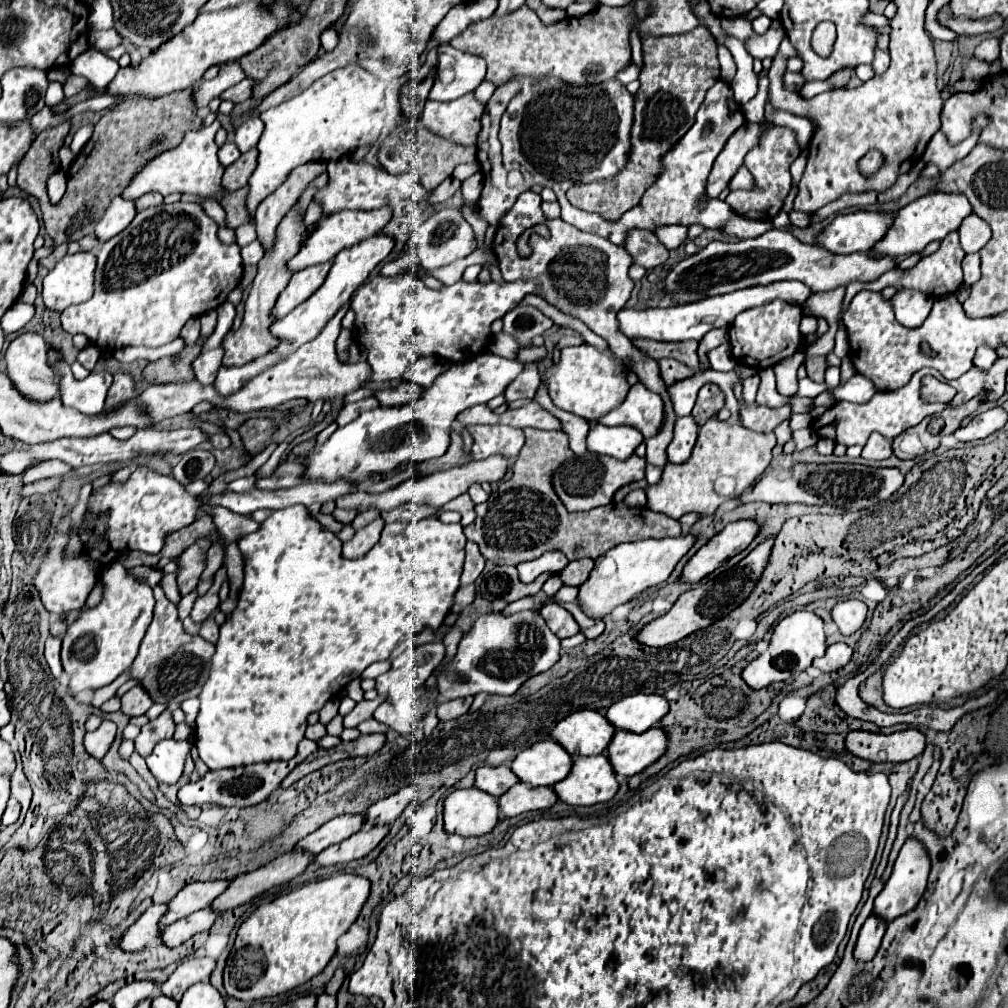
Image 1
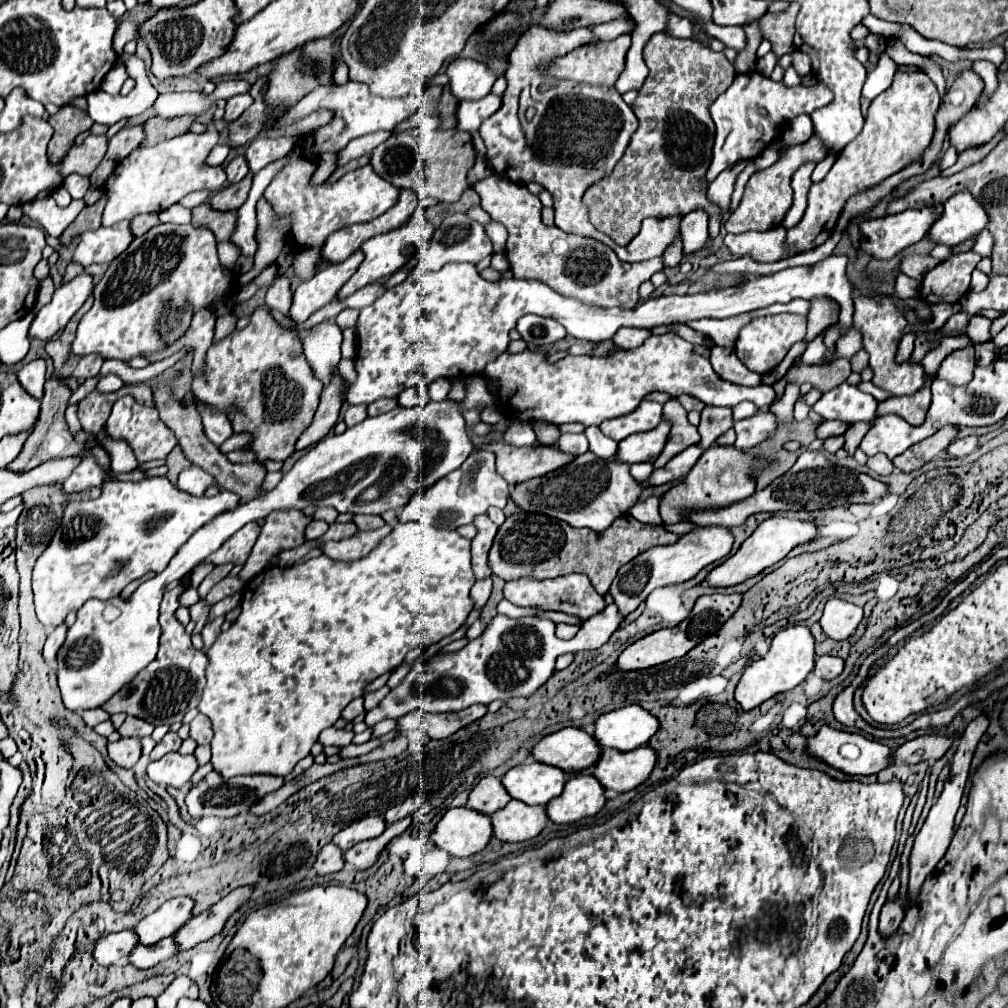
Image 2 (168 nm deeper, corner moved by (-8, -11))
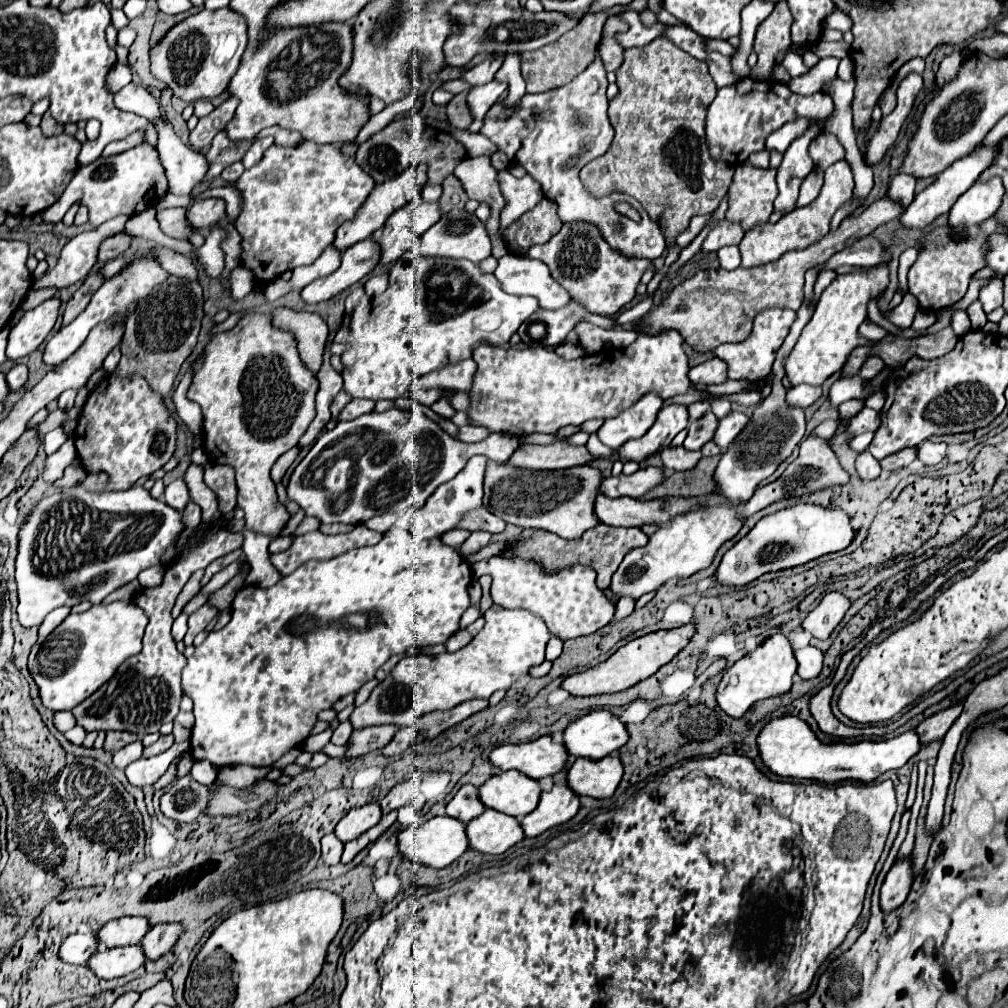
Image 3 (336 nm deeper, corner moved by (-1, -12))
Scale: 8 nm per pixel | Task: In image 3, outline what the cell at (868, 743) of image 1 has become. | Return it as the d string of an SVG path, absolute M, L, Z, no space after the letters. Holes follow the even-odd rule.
M957 704L957 706L951 706L951 708L943 710L943 712L933 714L931 718L923 720L923 722L915 728L915 732L917 732L919 740L921 740L921 746L927 746L927 744L931 744L931 742L935 742L935 740L943 740L943 736L945 736L947 730L951 728L951 724L959 718L961 710L963 710L961 704Z

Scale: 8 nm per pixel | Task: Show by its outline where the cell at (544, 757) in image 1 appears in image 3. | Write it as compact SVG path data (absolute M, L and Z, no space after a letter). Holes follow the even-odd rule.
M507 770L491 776L481 788L479 798L487 808L523 818L539 804L541 786L537 780L523 776L523 772Z

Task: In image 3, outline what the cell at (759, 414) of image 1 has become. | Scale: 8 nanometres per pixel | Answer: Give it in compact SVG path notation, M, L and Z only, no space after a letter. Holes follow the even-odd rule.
M731 412L723 420L719 420L719 428L717 428L715 438L713 438L715 444L719 448L729 448L729 444L743 432L747 422L749 422L749 418L741 412Z

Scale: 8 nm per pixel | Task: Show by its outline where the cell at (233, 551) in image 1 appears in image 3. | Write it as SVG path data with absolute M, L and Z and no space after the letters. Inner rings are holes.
M195 572L191 578L189 578L189 582L183 586L183 589L181 590L180 594L178 595L175 605L172 609L172 616L179 616L181 614L181 610L183 610L183 606L199 592L199 588L201 588L201 576L203 576L203 572Z

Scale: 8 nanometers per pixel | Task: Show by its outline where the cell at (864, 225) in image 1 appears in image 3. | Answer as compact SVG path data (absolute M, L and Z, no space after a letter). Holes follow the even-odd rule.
M991 146L991 148L981 148L981 150L971 152L967 158L961 158L961 160L957 160L955 164L951 164L945 172L939 174L939 178L937 178L931 186L927 186L923 192L919 192L919 194L915 196L915 200L903 210L903 214L901 214L901 226L903 226L903 228L925 228L925 226L929 226L937 216L947 214L949 208L951 208L951 204L955 204L955 200L957 200L969 186L973 186L975 180L979 178L979 174L991 164L993 154L995 154L995 146Z

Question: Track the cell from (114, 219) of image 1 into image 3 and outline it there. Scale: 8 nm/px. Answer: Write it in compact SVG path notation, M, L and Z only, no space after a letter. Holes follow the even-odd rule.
M117 216L107 220L99 228L85 230L75 238L71 238L67 246L61 250L57 266L47 270L47 274L41 280L35 280L33 288L45 288L45 286L65 288L79 280L85 280L97 262L101 242L121 232L125 228L125 222L127 222L127 216Z

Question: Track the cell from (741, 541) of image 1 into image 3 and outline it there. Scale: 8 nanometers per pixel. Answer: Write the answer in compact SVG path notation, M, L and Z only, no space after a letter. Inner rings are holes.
M797 504L793 508L763 516L747 536L725 552L715 578L725 586L745 586L765 572L799 566L823 554L843 550L849 546L853 536L855 530L849 526L849 518L841 510L829 510L815 504Z

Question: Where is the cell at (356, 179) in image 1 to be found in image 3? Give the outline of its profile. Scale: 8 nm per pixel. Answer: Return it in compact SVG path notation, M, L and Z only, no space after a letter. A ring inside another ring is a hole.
M303 142L297 148L281 148L273 144L255 168L243 172L235 186L243 192L245 198L243 212L237 218L237 230L243 236L241 264L255 272L257 282L267 284L285 270L313 264L321 256L321 252L333 242L337 228L343 222L351 220L365 204L375 188L375 180L371 180L371 176L361 170L355 158L343 156L337 146Z

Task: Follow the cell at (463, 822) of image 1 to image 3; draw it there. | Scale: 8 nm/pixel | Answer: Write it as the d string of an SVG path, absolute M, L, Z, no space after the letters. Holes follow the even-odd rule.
M435 816L423 824L411 826L399 834L399 850L415 864L427 864L433 868L445 868L455 862L469 848L465 822L451 816Z

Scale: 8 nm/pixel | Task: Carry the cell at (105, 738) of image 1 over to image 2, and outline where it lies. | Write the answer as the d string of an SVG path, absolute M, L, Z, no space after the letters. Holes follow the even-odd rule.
M118 739L116 743L108 743L108 753L118 767L130 769L142 755L142 743L140 739Z

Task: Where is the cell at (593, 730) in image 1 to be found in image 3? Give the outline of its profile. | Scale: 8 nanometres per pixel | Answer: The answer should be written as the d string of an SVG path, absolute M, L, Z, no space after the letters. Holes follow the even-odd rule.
M541 736L537 740L531 742L523 742L523 744L503 744L499 748L495 748L489 754L489 760L493 766L501 768L501 770L519 770L525 776L531 776L535 780L543 778L543 776L553 776L557 772L561 772L567 766L569 760L569 752L565 748L565 744L555 742L551 736Z

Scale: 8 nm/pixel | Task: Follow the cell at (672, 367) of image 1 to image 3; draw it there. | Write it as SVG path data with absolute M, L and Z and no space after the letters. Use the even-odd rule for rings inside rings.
M693 402L693 404L689 404L689 406L687 406L689 420L693 422L693 420L701 418L701 416L703 416L707 410L709 410L709 404L707 404L707 402Z

